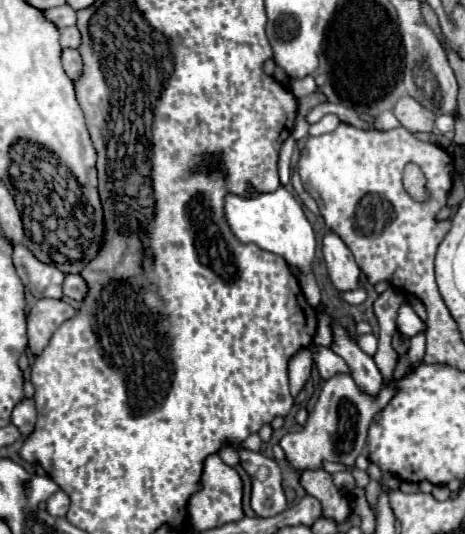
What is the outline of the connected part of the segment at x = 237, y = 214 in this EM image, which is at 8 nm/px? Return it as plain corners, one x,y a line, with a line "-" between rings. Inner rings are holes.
280,186
276,192
270,194
254,194
252,198
240,198
240,196
226,196
226,220
234,232
234,236
248,244
254,242
262,250
268,250
272,254
282,256
292,268
298,270
298,280
302,284
302,292
314,308
320,304
320,294
318,294
318,282
312,272
312,262
316,254
316,236
314,230
302,210
302,206
294,200
294,196

